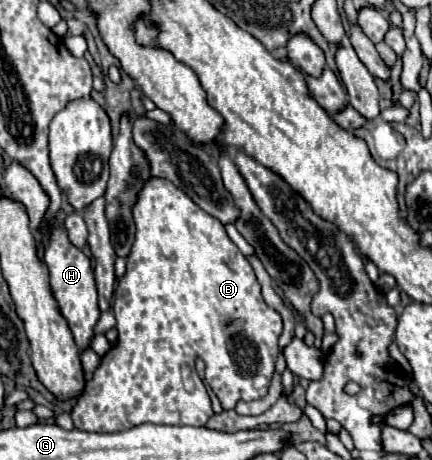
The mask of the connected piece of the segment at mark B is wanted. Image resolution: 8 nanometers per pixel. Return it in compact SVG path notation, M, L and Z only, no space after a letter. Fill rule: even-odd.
M164 178L148 180L148 184L144 184L144 188L140 190L140 196L136 198L136 204L132 208L132 216L134 216L134 224L136 224L136 242L132 246L132 252L128 256L128 260L126 260L126 274L124 274L124 278L118 280L118 288L114 292L114 306L112 306L116 322L118 322L116 324L118 342L114 346L114 352L110 350L102 358L100 366L94 370L92 382L88 382L86 390L82 390L82 394L78 396L78 402L70 412L70 416L74 420L74 426L78 430L86 430L86 432L120 432L120 430L128 430L128 428L134 428L134 426L144 424L144 422L150 422L150 424L176 424L176 426L204 426L206 420L214 412L212 412L212 406L210 406L208 392L206 392L204 384L200 382L200 378L198 378L198 374L194 370L194 360L196 358L202 358L206 362L206 380L208 380L212 392L218 396L224 410L232 410L238 400L248 402L248 400L262 398L266 394L266 390L268 390L268 384L270 384L270 378L272 378L272 372L274 372L274 362L278 358L278 336L282 332L282 318L274 308L270 308L262 300L260 284L258 284L258 280L254 276L254 270L252 270L248 258L228 238L222 222L216 220L214 216L208 216L198 204L194 204L170 180L164 180Z

